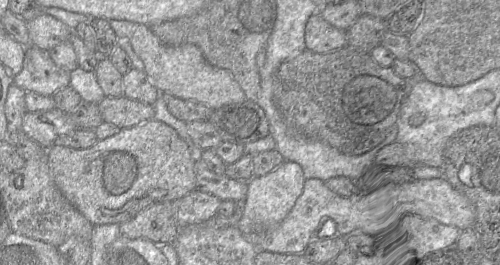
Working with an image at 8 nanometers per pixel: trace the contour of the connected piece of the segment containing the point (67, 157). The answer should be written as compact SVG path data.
M150 119L98 140L86 149L52 145L45 150L51 175L65 198L93 225L120 224L131 220L140 211L159 202L172 202L197 189L196 156L178 133L156 119Z

